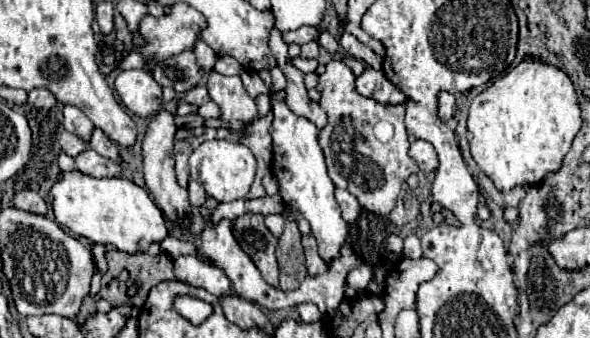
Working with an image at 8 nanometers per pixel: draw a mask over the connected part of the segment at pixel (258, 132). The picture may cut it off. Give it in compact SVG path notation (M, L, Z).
M269 111L265 117L253 121L253 127L249 127L249 139L239 139L243 145L247 145L251 149L251 153L257 159L255 181L253 181L247 197L265 197L261 179L263 179L263 175L267 175L271 171L271 161L273 161L273 147L271 147L271 135L269 135L271 123L273 123L273 113Z

